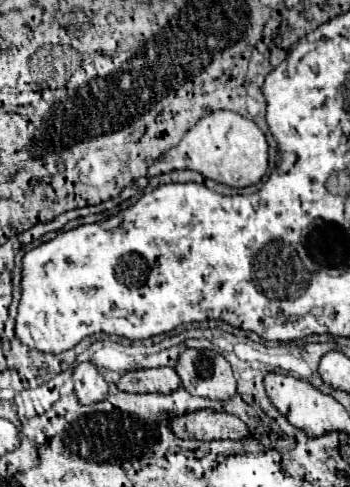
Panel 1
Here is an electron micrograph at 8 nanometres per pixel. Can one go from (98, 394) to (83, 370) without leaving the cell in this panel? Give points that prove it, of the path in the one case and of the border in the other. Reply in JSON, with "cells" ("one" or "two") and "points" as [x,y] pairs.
{"cells":"one","points":[[90,382]]}

